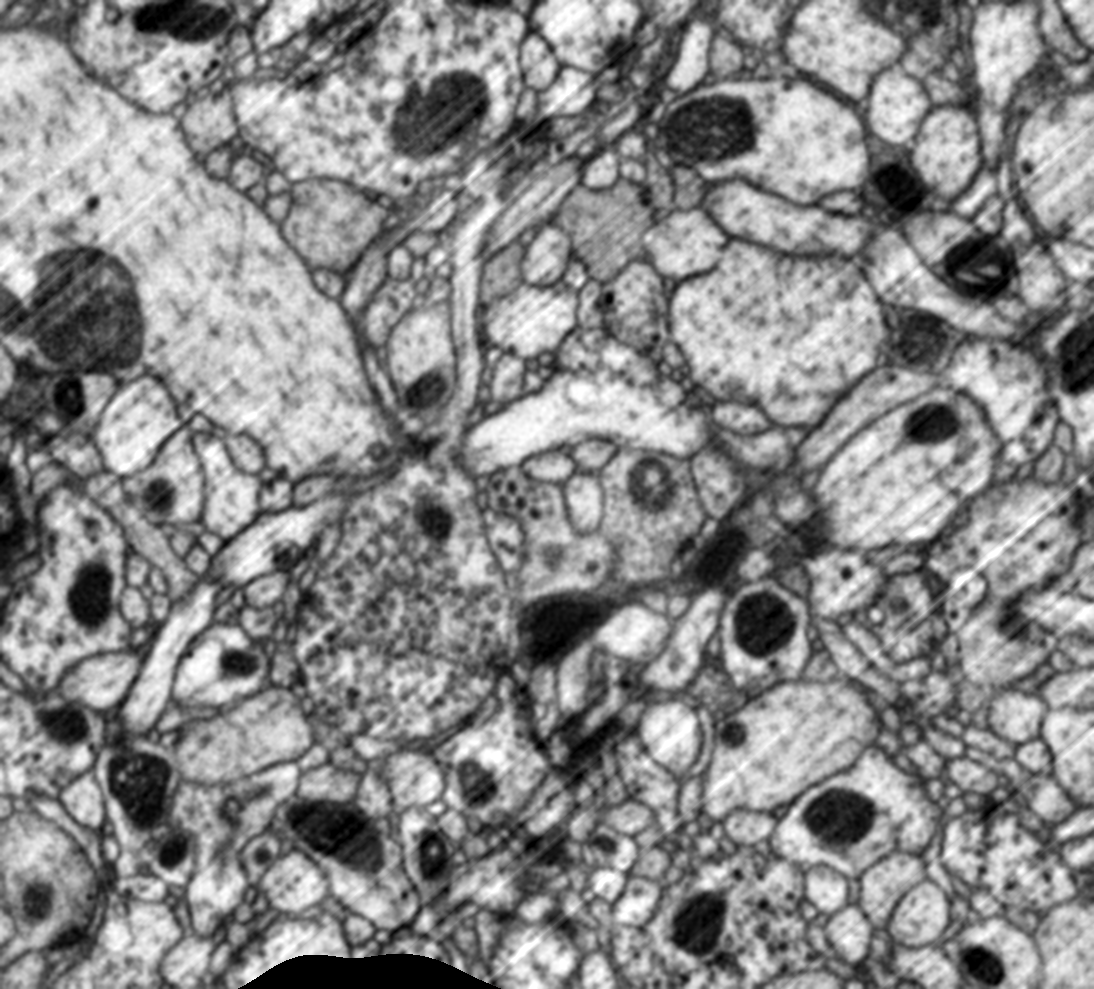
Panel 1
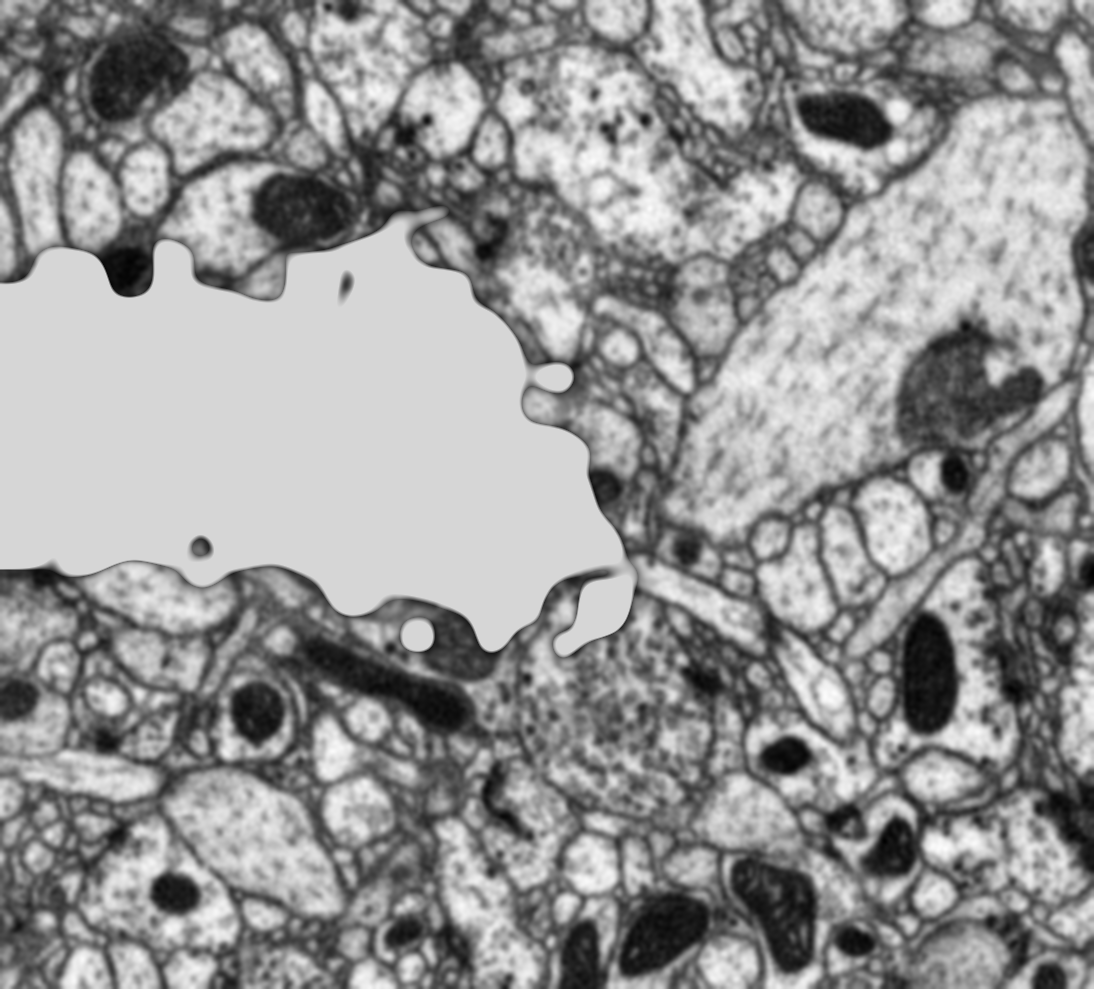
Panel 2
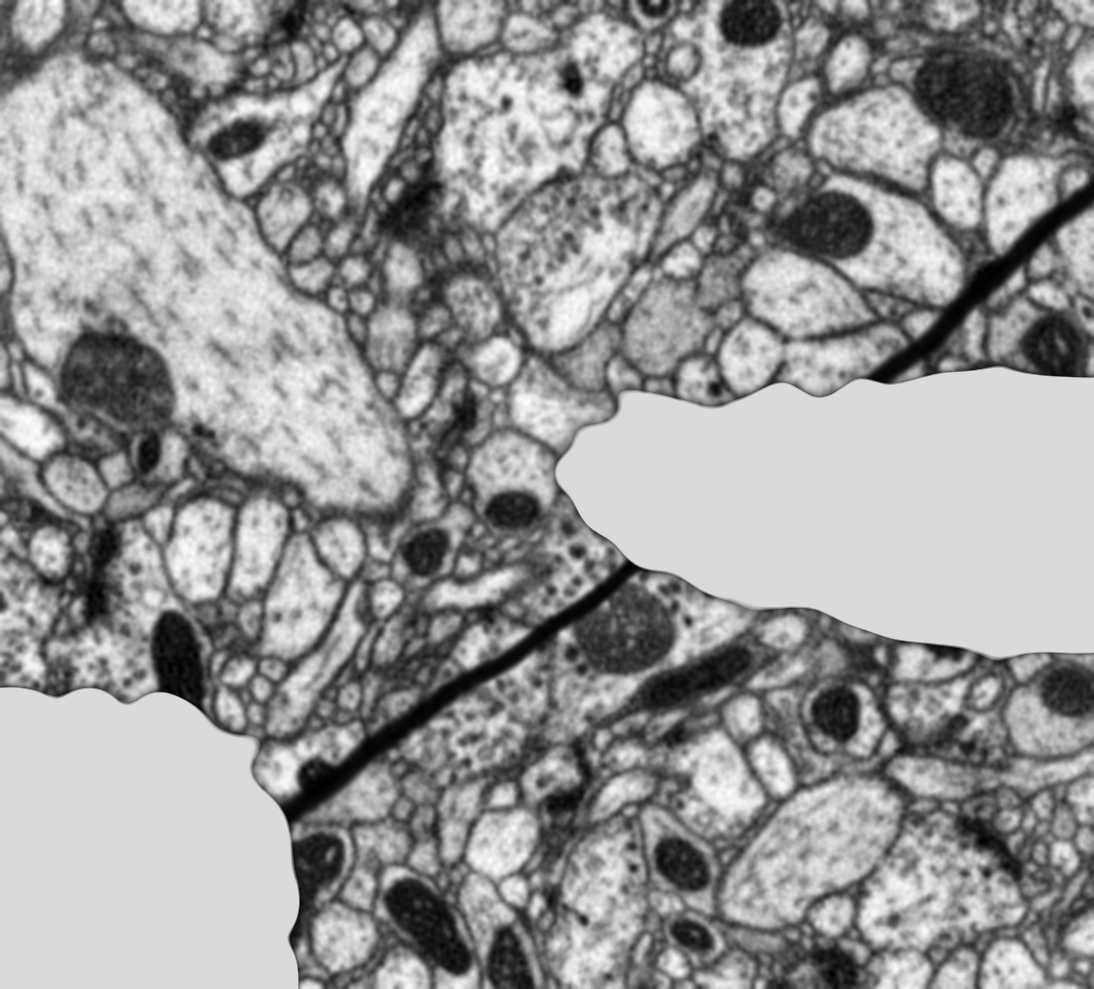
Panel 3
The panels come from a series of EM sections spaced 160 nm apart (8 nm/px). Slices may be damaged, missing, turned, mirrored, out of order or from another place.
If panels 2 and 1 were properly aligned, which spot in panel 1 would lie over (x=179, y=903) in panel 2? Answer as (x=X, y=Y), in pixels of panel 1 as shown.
(x=838, y=826)

